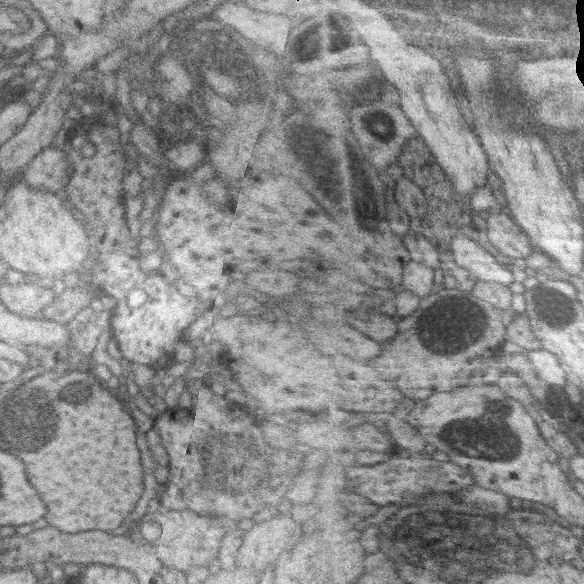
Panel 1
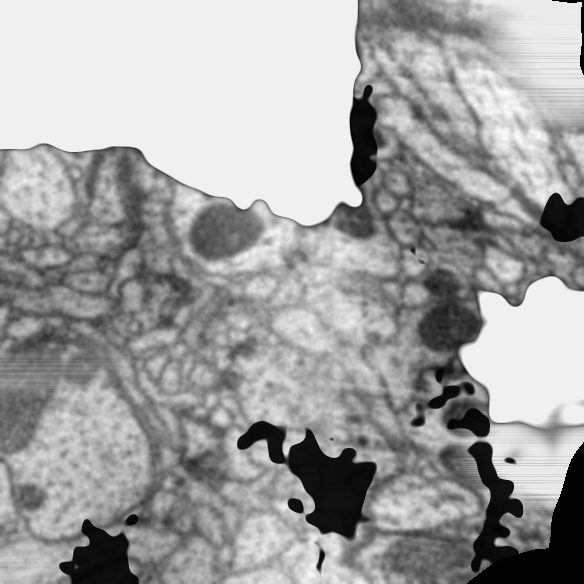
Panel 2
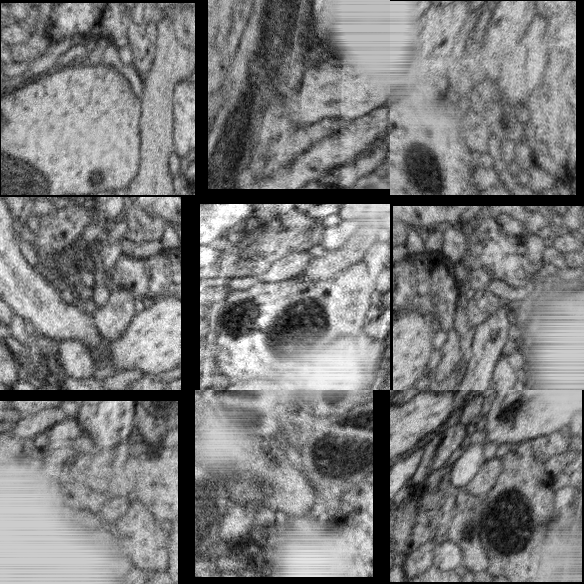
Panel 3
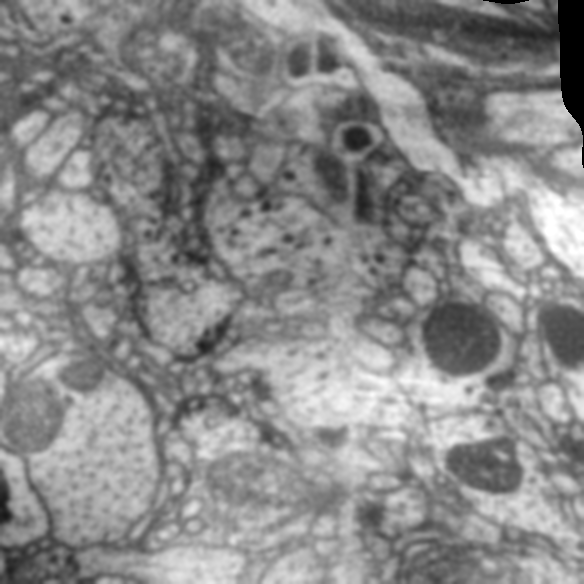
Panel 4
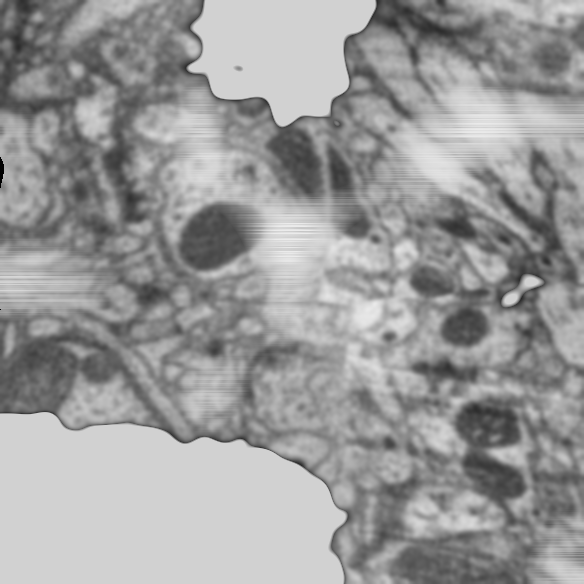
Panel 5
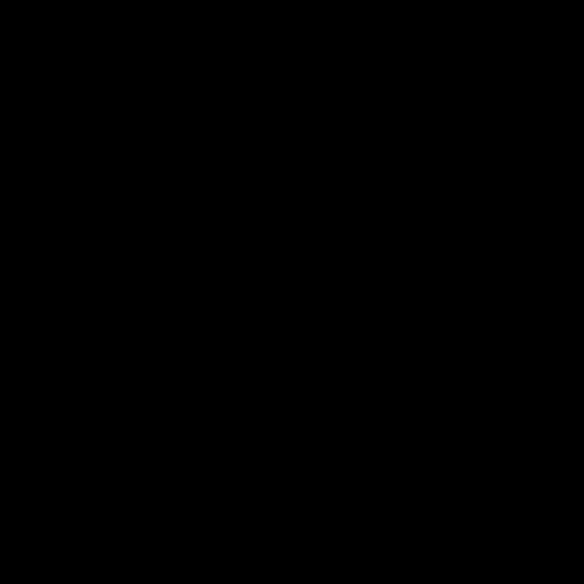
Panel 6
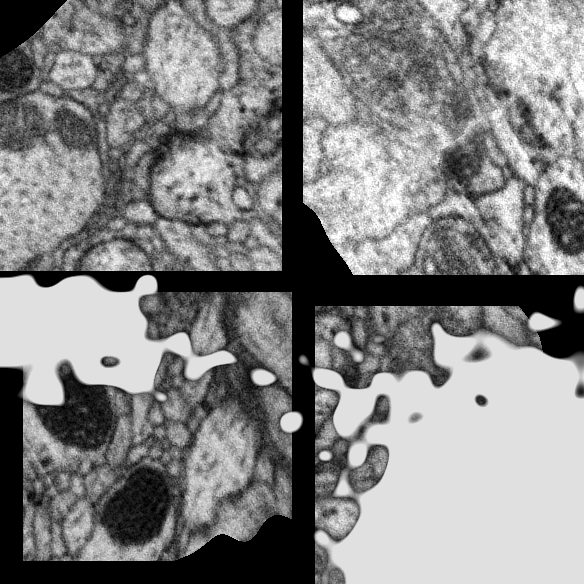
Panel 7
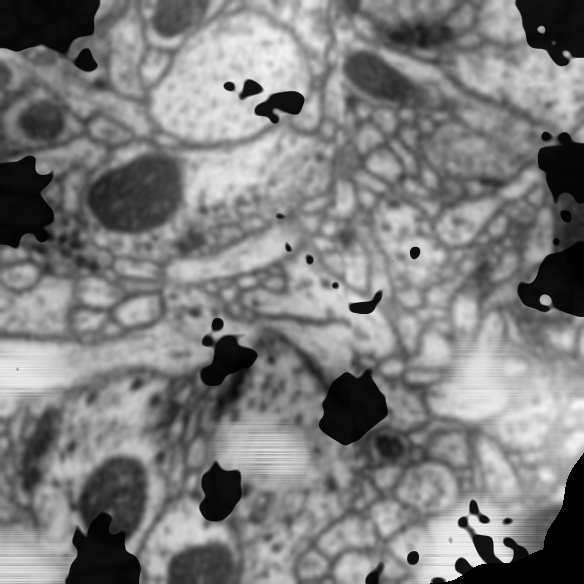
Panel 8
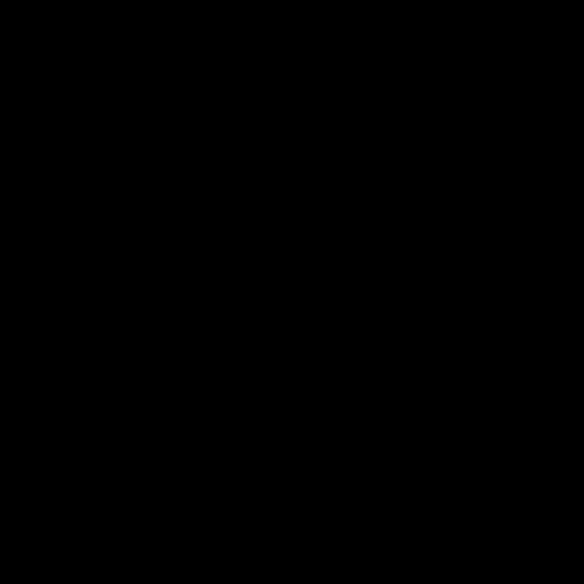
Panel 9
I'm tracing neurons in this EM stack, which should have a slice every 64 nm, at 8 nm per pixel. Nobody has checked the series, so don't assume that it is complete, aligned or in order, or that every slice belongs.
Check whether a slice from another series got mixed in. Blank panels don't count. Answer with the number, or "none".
8

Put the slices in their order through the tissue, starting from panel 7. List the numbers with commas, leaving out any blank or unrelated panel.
7, 4, 1, 3, 2, 5

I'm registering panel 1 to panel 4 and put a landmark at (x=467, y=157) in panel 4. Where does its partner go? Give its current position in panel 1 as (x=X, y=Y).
(x=485, y=150)

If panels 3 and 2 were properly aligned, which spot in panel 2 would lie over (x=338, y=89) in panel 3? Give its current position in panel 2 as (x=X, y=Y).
(x=505, y=124)

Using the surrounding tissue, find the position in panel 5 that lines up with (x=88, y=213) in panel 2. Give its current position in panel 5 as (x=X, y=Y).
(x=69, y=218)

